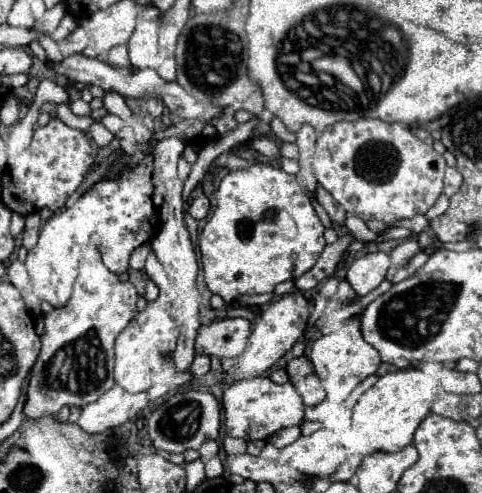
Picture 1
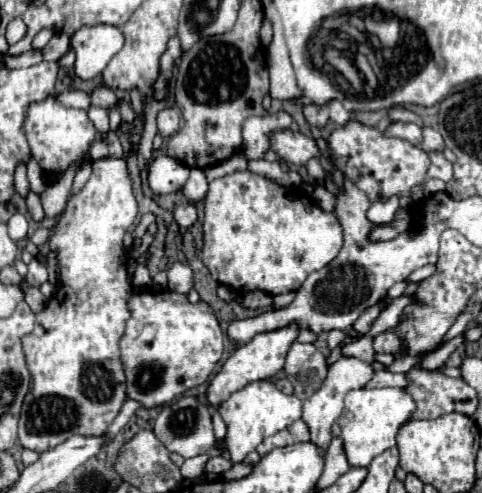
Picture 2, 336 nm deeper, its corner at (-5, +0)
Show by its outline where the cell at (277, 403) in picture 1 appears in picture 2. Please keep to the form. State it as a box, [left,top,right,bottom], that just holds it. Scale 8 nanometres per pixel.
[218,380,302,462]

